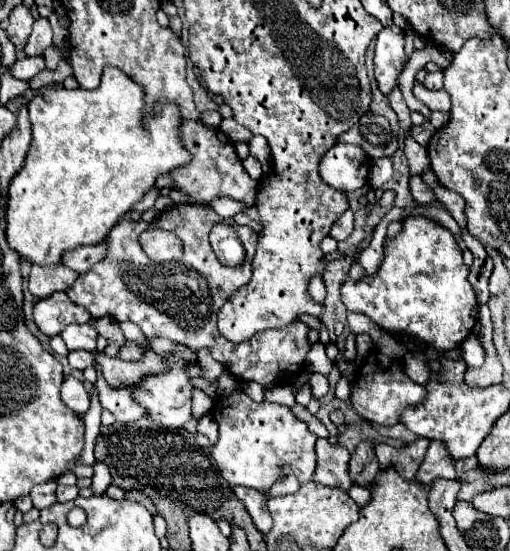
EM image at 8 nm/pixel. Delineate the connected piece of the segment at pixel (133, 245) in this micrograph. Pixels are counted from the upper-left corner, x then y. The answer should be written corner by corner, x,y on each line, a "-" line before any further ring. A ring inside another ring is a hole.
177,203
169,210
163,211
154,221
154,225
158,228
163,227
163,223
167,223
167,229
173,231
181,243
183,243
183,255
179,261
171,261
171,263
153,263
145,251
141,249
137,237
145,231
145,227
149,227
147,223
135,223
131,219
121,219
121,223
117,223
117,227
113,227
113,231
109,233
109,255
105,257
105,261
97,263
97,267
93,267
91,271
79,275
79,279
73,283
73,287
67,291
69,299
77,305
83,305
95,319
97,317
111,317
117,323
121,321
131,321
137,323
141,327
141,331
153,339
153,337
167,337
173,339
177,343
187,345
191,351
199,351
199,349
209,349
213,359
217,359
221,365
225,365
235,377
239,377
241,381
255,381
263,387
271,385
271,383
293,383
293,379
299,375
299,371
305,367
305,355
309,351
309,341
307,341
307,331
309,327
301,321
293,321
285,327
279,329
265,329
257,335
253,335
251,339
243,341
243,343
233,343
227,341
219,329
217,329
217,313
223,307
223,303
237,291
237,285
247,285
251,281
251,261
255,255
255,245
257,245
257,235
253,233
251,227
245,225
237,225
233,219
221,219
211,207
207,205
193,205
193,203
-
217,223
227,223
231,225
241,243
247,249
247,259
243,265
237,267
227,267
217,263
219,259
215,257
211,245
209,245
209,231
213,225

